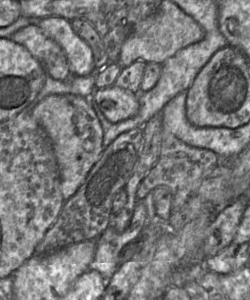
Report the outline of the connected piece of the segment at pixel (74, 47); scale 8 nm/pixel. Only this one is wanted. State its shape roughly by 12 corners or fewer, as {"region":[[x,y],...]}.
{"region":[[62,17],[38,21],[73,76],[95,75],[89,44]]}

